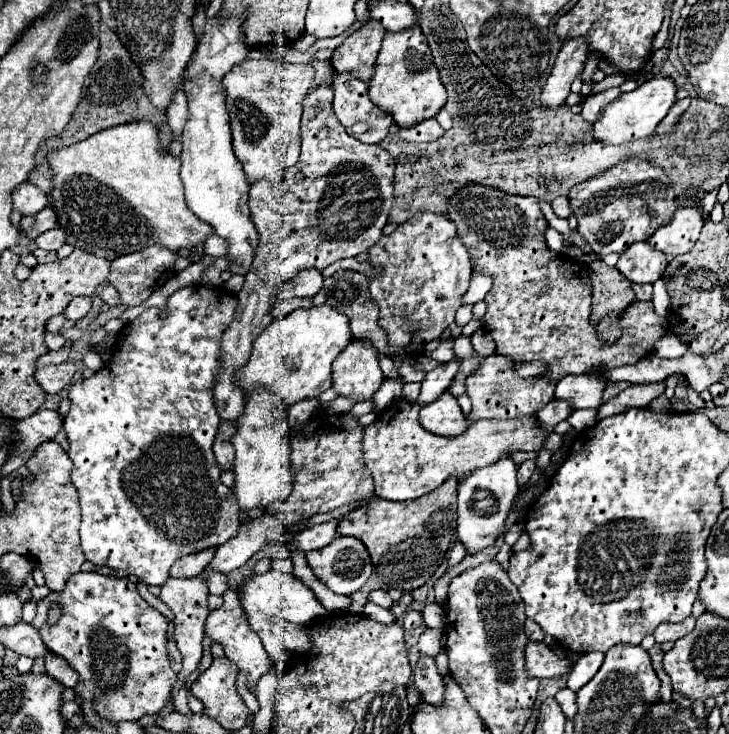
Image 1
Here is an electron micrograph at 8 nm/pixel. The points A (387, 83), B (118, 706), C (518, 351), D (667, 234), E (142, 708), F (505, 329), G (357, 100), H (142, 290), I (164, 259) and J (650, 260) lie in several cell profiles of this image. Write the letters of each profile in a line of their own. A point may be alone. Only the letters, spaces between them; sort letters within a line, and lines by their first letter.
A
B E
C F
D
G
H I
J

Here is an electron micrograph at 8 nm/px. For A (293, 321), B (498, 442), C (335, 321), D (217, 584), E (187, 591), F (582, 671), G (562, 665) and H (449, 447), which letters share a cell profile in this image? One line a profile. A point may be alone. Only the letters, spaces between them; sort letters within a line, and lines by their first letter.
A C
B H
D
E
F
G

